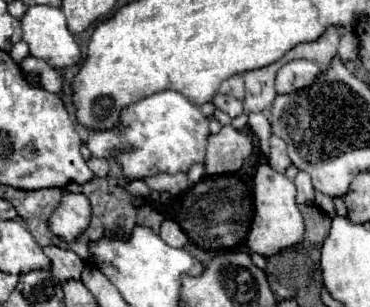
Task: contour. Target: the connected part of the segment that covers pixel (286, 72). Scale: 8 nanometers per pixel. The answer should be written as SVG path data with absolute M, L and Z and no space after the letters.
M294 60L290 64L284 64L276 76L276 92L290 94L308 88L314 84L318 74L320 74L318 64L310 60Z

